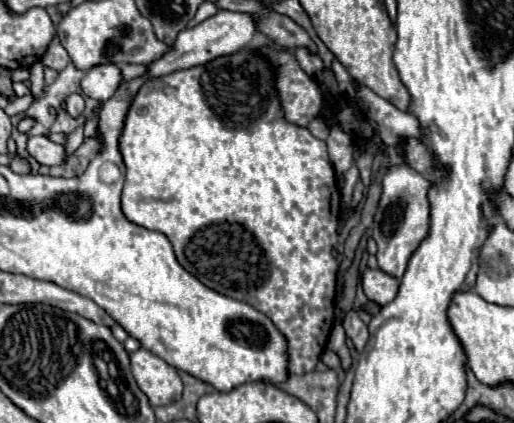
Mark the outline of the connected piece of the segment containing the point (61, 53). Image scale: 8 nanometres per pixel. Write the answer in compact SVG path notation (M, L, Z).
M59 36L53 38L53 42L49 44L49 48L47 48L47 52L43 54L41 62L43 62L43 66L49 66L49 68L53 68L53 70L57 70L57 72L63 70L63 68L69 64L69 54L67 54L67 50L61 46Z

